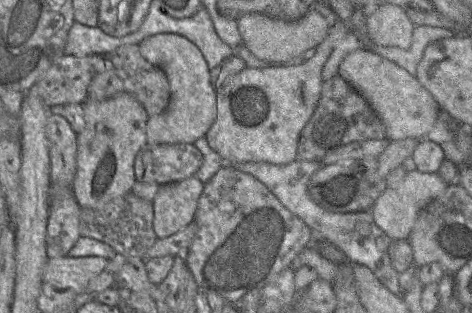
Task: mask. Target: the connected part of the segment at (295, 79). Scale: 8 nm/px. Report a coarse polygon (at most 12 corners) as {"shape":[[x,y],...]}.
{"shape":[[338,20],[307,62],[247,67],[205,135],[229,165],[295,161]]}

